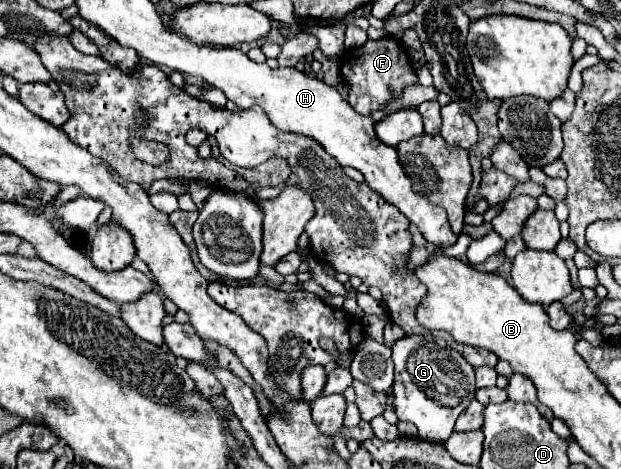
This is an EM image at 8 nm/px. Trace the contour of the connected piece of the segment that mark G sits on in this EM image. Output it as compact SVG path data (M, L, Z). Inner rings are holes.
M406 335L398 339L392 345L392 361L394 361L394 409L400 421L414 423L418 427L420 439L432 441L432 443L444 443L450 433L454 431L454 423L458 415L470 405L472 399L476 399L476 383L474 383L474 367L462 359L458 351L454 351L446 341L434 337L434 335Z

